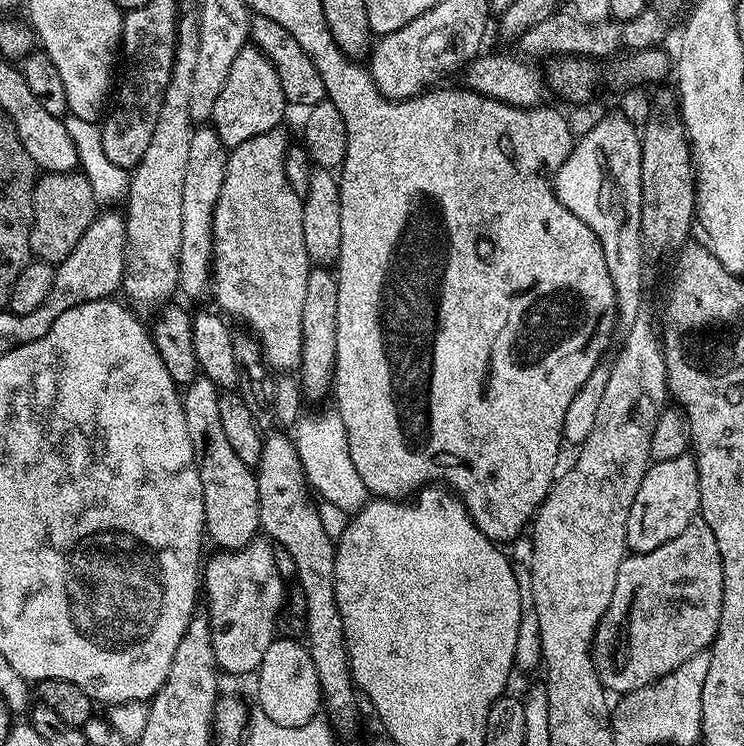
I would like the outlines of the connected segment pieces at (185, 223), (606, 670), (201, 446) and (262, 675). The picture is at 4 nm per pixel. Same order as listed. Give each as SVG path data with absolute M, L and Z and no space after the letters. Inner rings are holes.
M211 126L193 127L190 155L186 162L186 179L182 182L182 250L180 251L179 291L188 296L207 293L212 279L212 230L214 206L222 194L222 178L226 178L229 149Z
M693 522L690 526L686 526L686 530L682 530L682 534L678 534L678 538L670 538L670 542L658 546L658 550L625 555L622 566L618 566L618 582L614 586L614 598L596 630L596 638L592 642L592 658L596 662L596 670L600 674L600 681L604 683L605 689L612 694L625 694L636 688L646 687L648 684L663 679L664 676L682 666L687 659L694 658L695 655L711 649L712 640L716 637L718 630L718 618L722 614L723 589L724 575L720 565L718 542L714 542L714 534L707 532L703 523Z
M197 374L183 389L184 413L186 414L186 430L190 434L190 446L194 446L194 462L198 466L198 478L202 478L202 502L204 503L204 530L209 541L216 543L220 550L245 548L251 540L257 539L261 531L260 511L258 510L258 482L253 469L238 458L238 453L230 447L226 433L222 431L222 417L218 410L222 392L210 378Z
M277 638L272 641L270 650L262 658L256 679L256 700L264 711L264 716L272 726L290 726L304 730L313 723L312 720L322 708L320 683L310 662L307 647L296 638ZM312 720L312 721L311 721Z

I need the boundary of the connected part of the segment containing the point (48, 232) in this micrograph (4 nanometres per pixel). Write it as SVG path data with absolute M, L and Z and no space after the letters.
M80 170L43 173L32 191L32 205L34 218L30 230L30 246L33 257L53 266L59 266L71 254L74 246L78 246L82 234L86 234L98 215L94 192Z

